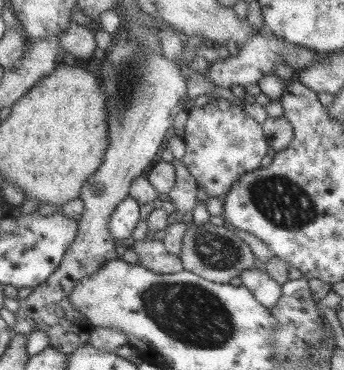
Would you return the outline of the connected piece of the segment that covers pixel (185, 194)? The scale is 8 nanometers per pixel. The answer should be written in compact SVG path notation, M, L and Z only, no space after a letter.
M173 160L171 164L175 168L174 188L163 195L176 206L175 212L190 212L196 206L196 192L198 192L197 181L188 172L181 161Z

